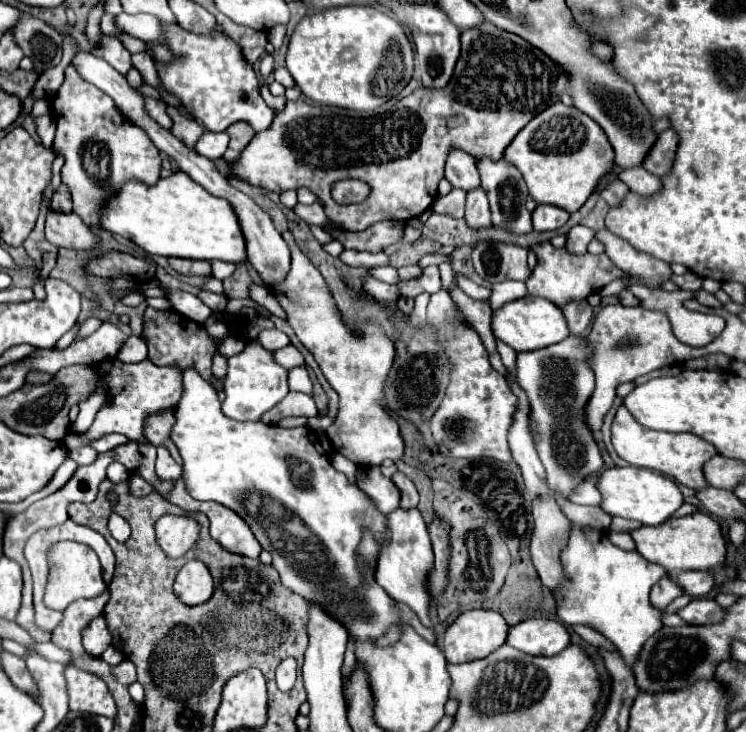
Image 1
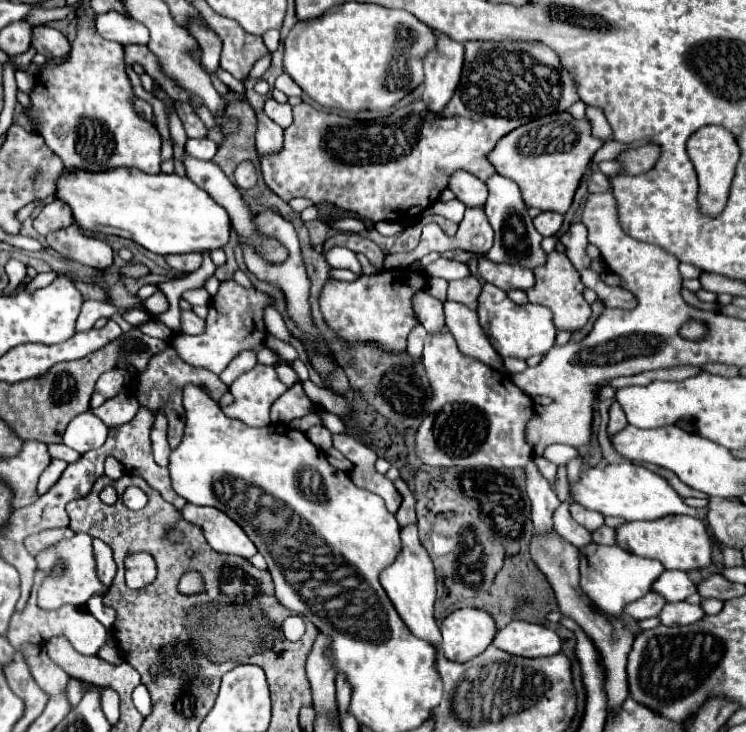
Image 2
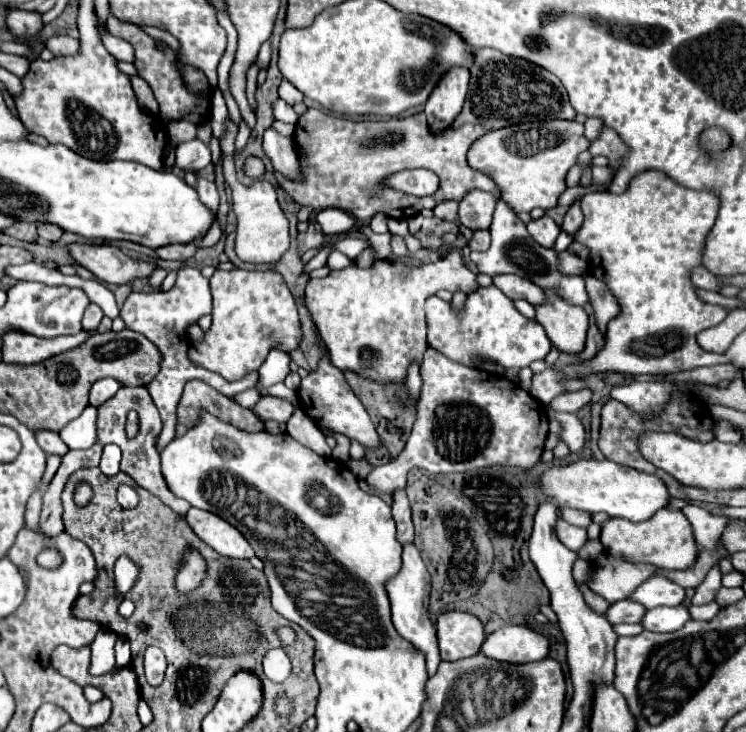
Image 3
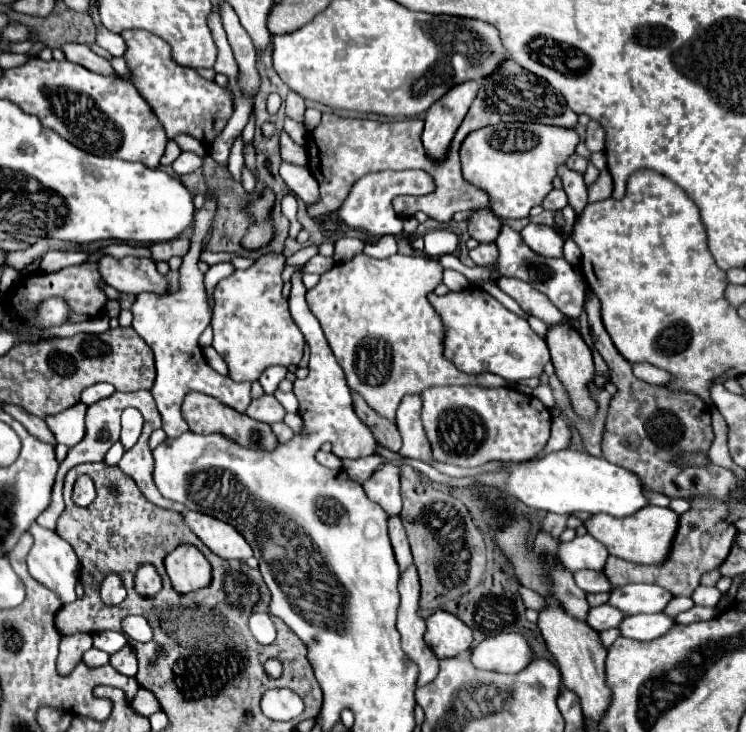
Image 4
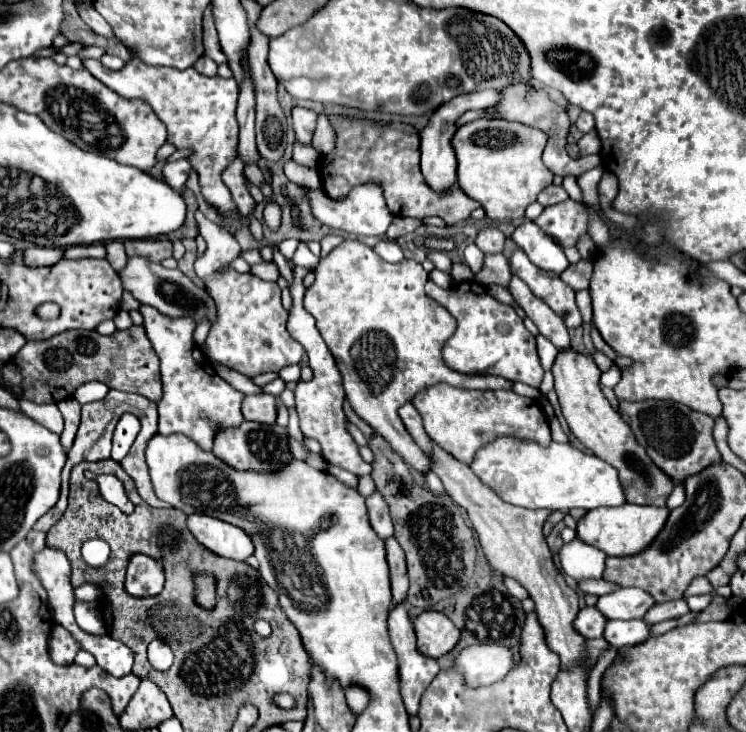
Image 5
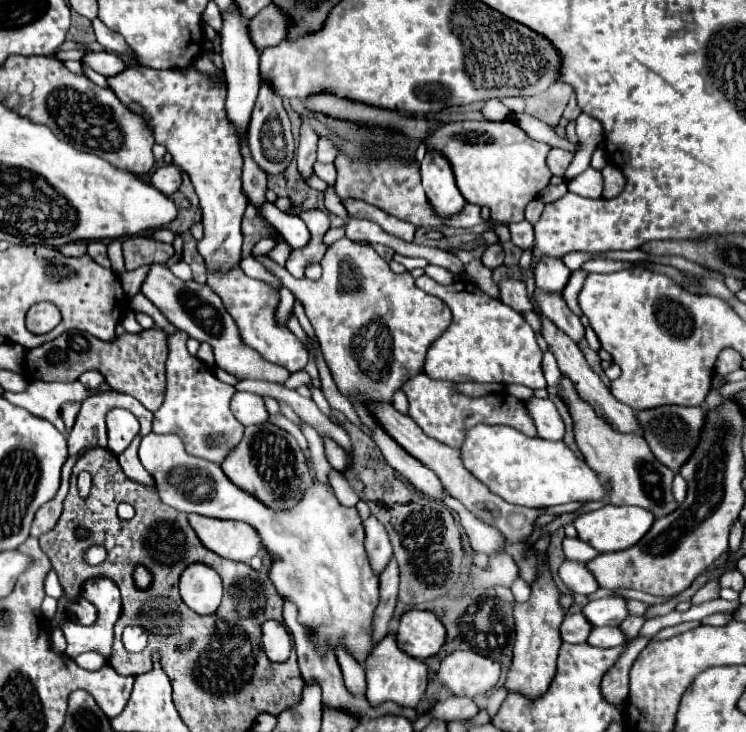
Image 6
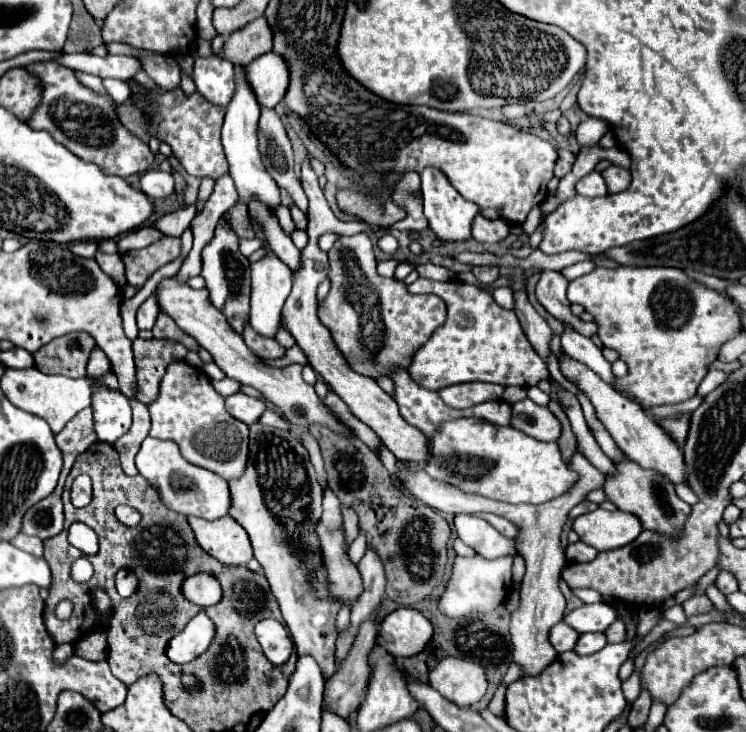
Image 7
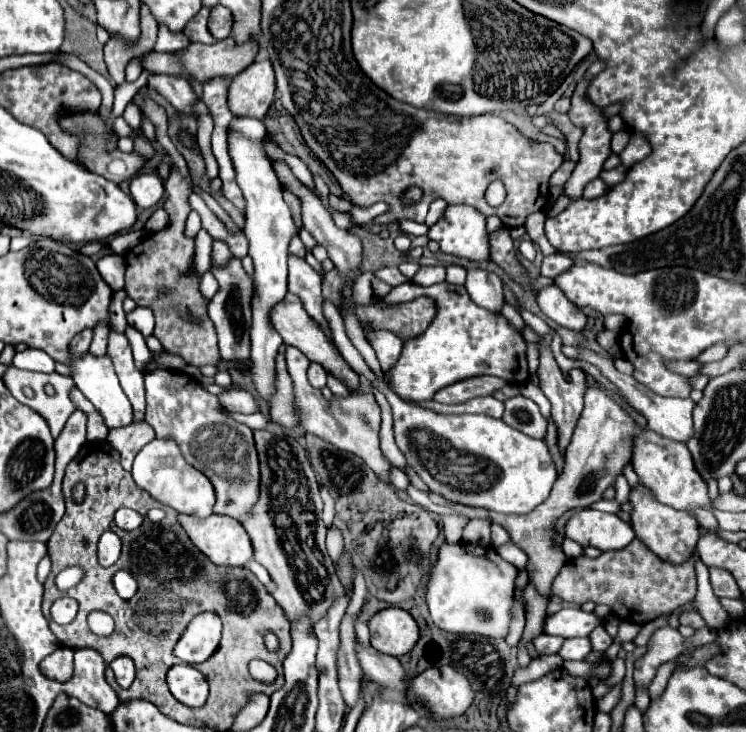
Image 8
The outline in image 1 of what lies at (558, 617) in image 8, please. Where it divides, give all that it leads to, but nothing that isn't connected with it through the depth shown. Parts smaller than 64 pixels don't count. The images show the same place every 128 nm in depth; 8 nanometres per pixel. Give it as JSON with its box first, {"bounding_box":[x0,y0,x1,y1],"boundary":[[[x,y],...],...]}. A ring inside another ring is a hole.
{"bounding_box":[674,570,716,598],"boundary":[[[700,570],[700,572],[680,572],[678,576],[674,576],[674,580],[692,598],[708,596],[716,588],[716,580],[714,580],[714,576],[708,570]]]}

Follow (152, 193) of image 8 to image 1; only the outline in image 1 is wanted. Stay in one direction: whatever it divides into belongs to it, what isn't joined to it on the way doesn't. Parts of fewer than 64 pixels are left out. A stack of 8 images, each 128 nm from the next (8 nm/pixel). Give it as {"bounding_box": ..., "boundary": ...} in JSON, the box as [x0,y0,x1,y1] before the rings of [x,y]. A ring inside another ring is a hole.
{"bounding_box":[196,132,230,160],"boundary":[[[204,132],[196,144],[196,152],[200,156],[216,160],[216,158],[224,156],[228,142],[230,142],[230,136],[226,132]]]}

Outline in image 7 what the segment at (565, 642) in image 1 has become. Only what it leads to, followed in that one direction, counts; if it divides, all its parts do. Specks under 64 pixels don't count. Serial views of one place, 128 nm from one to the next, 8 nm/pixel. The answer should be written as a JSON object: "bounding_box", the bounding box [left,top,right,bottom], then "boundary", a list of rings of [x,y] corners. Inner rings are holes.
{"bounding_box":[430,656,488,708],"boundary":[[[448,656],[430,672],[430,686],[460,708],[468,708],[486,694],[488,678],[476,662]]]}

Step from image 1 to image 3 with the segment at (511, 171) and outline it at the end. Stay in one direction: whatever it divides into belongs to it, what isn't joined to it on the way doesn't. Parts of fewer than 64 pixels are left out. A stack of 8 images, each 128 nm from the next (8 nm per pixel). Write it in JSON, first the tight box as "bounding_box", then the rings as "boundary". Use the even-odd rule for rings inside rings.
{"bounding_box":[470,196,588,306],"boundary":[[[498,196],[496,200],[496,210],[494,218],[490,224],[490,234],[492,234],[492,246],[484,253],[472,251],[470,260],[478,266],[482,274],[494,276],[494,274],[516,274],[522,278],[530,278],[536,282],[540,288],[556,288],[558,294],[562,294],[570,304],[574,306],[584,306],[588,302],[588,292],[584,288],[582,276],[564,276],[558,272],[556,264],[556,252],[550,248],[542,248],[534,238],[530,238],[526,224],[518,218],[518,214]]]}

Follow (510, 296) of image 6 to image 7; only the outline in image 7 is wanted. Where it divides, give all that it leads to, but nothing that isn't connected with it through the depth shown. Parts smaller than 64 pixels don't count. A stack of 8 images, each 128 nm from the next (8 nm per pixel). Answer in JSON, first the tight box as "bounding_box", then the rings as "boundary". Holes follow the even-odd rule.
{"bounding_box":[514,290,552,360],"boundary":[[[516,290],[514,292],[514,314],[518,316],[518,320],[522,324],[522,330],[526,332],[526,336],[532,342],[534,350],[546,360],[546,356],[548,356],[548,342],[550,342],[552,330],[546,324],[546,320],[528,302],[526,290]]]}

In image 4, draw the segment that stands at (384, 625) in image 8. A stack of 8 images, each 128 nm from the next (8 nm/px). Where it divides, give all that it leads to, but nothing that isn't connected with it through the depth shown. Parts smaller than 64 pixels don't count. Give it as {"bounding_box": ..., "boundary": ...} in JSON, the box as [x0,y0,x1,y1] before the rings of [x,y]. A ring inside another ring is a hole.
{"bounding_box":[426,610,474,658],"boundary":[[[438,610],[426,620],[426,642],[438,658],[454,658],[466,652],[474,640],[472,628],[468,628],[458,616]]]}

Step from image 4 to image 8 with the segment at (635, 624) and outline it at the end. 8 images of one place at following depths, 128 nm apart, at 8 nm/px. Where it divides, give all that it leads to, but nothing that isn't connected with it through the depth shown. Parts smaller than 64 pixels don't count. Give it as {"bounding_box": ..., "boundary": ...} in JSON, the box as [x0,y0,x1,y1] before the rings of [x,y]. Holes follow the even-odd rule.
{"bounding_box":[558,638,592,660],"boundary":[[[570,638],[564,642],[558,654],[562,656],[562,660],[584,660],[586,654],[590,654],[590,650],[592,650],[590,638]]]}

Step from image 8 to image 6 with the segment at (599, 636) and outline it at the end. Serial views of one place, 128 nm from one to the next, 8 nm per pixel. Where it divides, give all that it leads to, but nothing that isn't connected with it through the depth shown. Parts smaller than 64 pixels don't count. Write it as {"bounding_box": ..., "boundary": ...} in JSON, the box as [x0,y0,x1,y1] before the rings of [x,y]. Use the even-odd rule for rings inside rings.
{"bounding_box":[620,616,646,640],"boundary":[[[630,616],[620,626],[622,626],[622,630],[626,630],[628,640],[630,640],[630,638],[636,638],[638,636],[638,632],[640,632],[640,628],[642,628],[644,622],[646,622],[646,616]]]}

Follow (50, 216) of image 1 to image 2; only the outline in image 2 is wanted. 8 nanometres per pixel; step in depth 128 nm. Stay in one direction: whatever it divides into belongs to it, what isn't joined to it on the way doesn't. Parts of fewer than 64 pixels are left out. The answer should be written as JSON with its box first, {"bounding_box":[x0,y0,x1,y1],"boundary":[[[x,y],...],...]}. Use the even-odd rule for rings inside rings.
{"bounding_box":[46,222,112,268],"boundary":[[[76,222],[68,228],[60,228],[46,236],[48,248],[60,252],[66,258],[72,258],[90,268],[108,268],[112,266],[112,248],[98,238],[86,236]]]}

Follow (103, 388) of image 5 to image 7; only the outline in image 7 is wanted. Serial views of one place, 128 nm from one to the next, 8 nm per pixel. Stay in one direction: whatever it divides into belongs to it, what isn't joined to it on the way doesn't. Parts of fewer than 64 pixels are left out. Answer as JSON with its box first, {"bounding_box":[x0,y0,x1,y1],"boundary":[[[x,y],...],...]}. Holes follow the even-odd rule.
{"bounding_box":[86,348,110,378],"boundary":[[[96,348],[96,350],[94,350],[94,354],[90,356],[86,376],[96,378],[96,376],[102,376],[102,374],[106,374],[106,372],[110,372],[110,362],[108,362],[106,354],[104,354],[100,348]]]}

